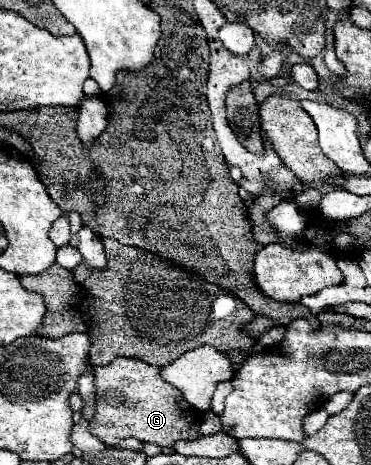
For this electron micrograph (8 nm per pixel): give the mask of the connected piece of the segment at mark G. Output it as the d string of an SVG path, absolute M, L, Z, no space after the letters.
M115 358L109 366L95 368L97 414L89 424L91 432L105 446L115 446L119 440L137 438L161 448L173 448L177 440L197 440L201 436L201 412L183 400L183 394L167 384L161 368L137 358Z

